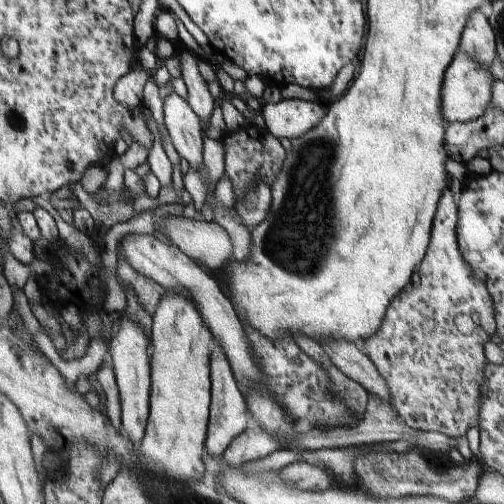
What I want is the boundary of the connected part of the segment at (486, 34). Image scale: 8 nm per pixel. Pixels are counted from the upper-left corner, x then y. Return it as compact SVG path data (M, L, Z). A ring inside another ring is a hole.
M472 12L464 29L463 41L459 44L459 51L490 67L496 58L497 50L494 28L488 22L486 13Z

